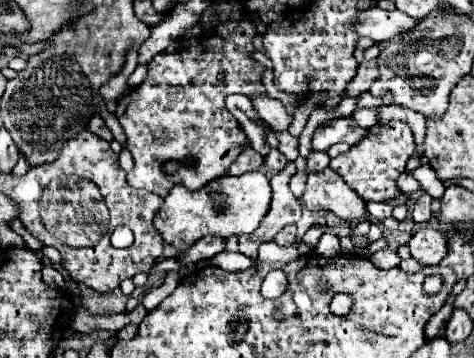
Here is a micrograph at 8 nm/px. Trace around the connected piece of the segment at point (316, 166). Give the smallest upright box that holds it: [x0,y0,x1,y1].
[306,151,330,173]

